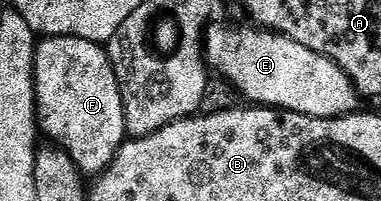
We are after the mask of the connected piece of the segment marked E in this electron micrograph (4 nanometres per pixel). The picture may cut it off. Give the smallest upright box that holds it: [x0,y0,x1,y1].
[204,22,360,119]

